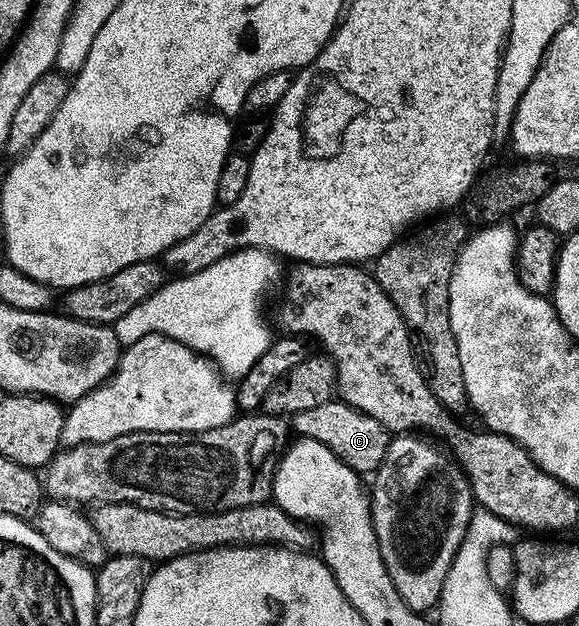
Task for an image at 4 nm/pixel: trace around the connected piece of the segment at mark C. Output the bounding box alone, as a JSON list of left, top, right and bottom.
[290,398,390,474]

